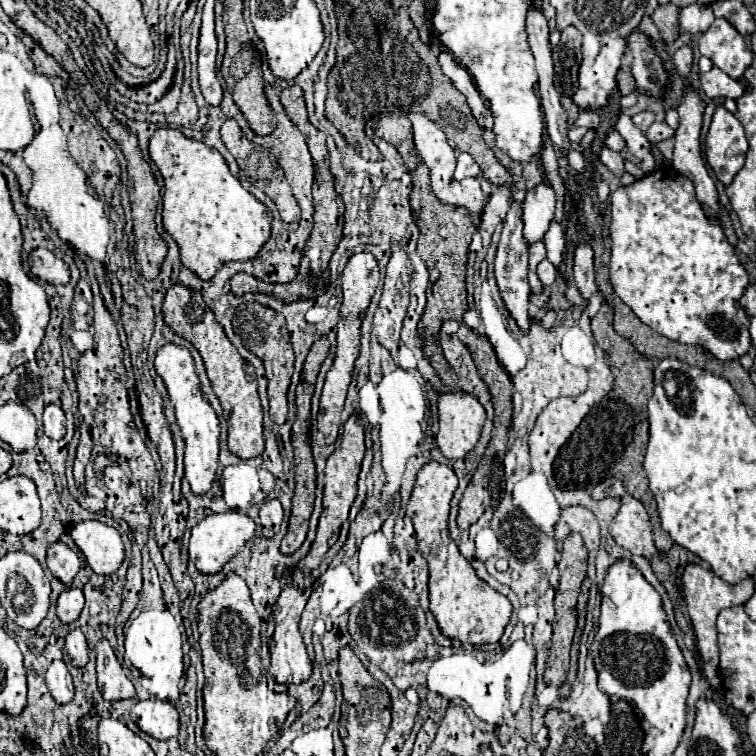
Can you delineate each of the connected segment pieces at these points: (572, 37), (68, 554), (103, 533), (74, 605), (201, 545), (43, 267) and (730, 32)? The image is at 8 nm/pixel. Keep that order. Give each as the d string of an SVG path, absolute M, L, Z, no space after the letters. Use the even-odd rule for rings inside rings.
M569 26L561 32L561 42L553 48L557 86L563 96L573 96L577 90L577 70L581 64L581 32Z
M55 542L47 550L47 568L63 584L71 584L71 580L79 572L79 566L81 566L79 564L79 556L67 544Z
M85 520L73 528L71 538L85 554L85 560L95 574L111 576L119 570L123 562L123 542L115 528L103 522Z
M69 588L65 592L61 592L61 596L57 598L57 616L61 622L69 624L75 622L83 610L85 598L83 592L79 588Z
M223 512L223 514L205 516L191 530L189 560L197 566L199 572L203 572L203 574L215 574L245 546L245 542L253 536L253 532L255 532L255 522L247 514L241 514L241 512Z
M37 248L29 254L31 260L31 272L39 278L45 280L53 286L65 286L69 284L69 266L55 256L51 250L47 248Z
M715 18L715 22L699 38L699 52L707 56L719 70L739 80L745 68L753 60L753 52L747 50L745 38L725 20Z

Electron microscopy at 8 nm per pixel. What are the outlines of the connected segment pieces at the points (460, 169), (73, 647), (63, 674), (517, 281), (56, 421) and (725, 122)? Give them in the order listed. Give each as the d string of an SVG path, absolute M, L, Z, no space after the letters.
M465 152L457 154L457 170L455 170L455 180L463 180L467 176L479 176L481 168L479 164Z
M75 628L67 634L65 650L67 650L67 656L69 656L73 666L85 666L87 664L89 648L87 648L87 640L79 628Z
M63 660L51 662L51 666L45 672L45 682L47 682L47 688L49 688L49 692L57 704L67 704L75 694L71 674L69 674Z
M513 202L505 224L503 224L503 232L501 232L501 240L499 240L499 248L497 248L497 256L495 256L495 278L497 278L497 286L501 292L501 298L507 304L507 310L511 312L511 316L515 318L517 326L527 332L529 330L529 314L527 314L527 304L529 304L529 284L527 284L527 242L523 238L523 220L521 220L521 202Z
M47 404L45 406L45 412L43 412L43 430L49 438L63 438L65 434L65 428L67 428L67 422L65 422L65 412L59 404Z
M717 106L705 138L705 158L717 180L721 180L725 186L729 186L735 174L743 168L747 148L749 144L741 122L723 106Z

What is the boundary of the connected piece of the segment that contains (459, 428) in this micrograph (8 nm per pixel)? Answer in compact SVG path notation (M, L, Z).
M445 392L439 396L439 434L435 436L445 458L461 458L471 452L485 424L483 404L469 392Z

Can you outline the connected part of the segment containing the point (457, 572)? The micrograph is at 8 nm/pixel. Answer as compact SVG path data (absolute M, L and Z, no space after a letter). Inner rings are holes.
M427 462L417 474L417 482L407 504L407 514L415 526L419 550L429 564L429 608L447 638L469 644L499 642L505 626L509 624L513 606L507 596L499 594L477 576L475 568L459 552L449 534L449 504L457 484L457 474L449 466L441 462Z

